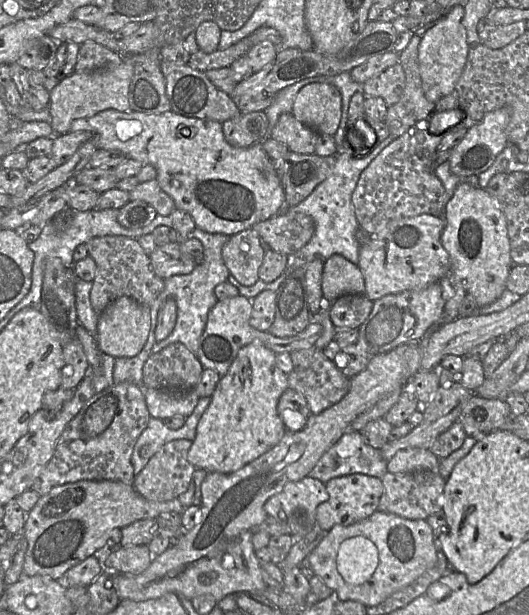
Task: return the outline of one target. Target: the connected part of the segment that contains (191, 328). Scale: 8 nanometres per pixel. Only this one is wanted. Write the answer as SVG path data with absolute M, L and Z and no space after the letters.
M196 227L190 237L202 243L204 258L201 263L196 263L196 267L190 274L176 275L164 280L167 284L164 285L164 293L162 291L163 301L159 305L159 311L165 302L172 298L177 304L177 320L172 333L166 339L155 343L152 354L160 352L173 343L180 342L198 357L199 341L207 324L208 314L218 302L214 289L218 284L226 282L230 275L222 257L222 249L230 236L208 233Z

